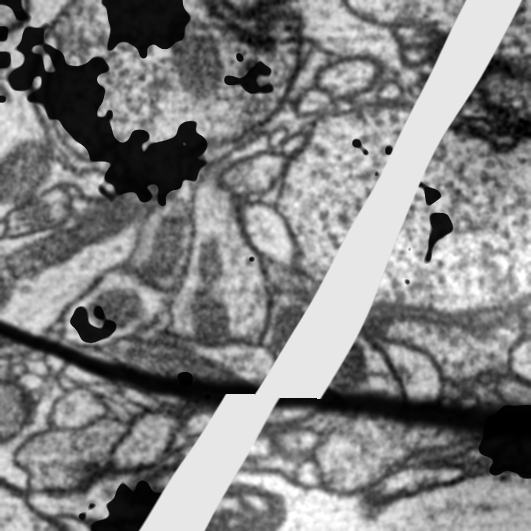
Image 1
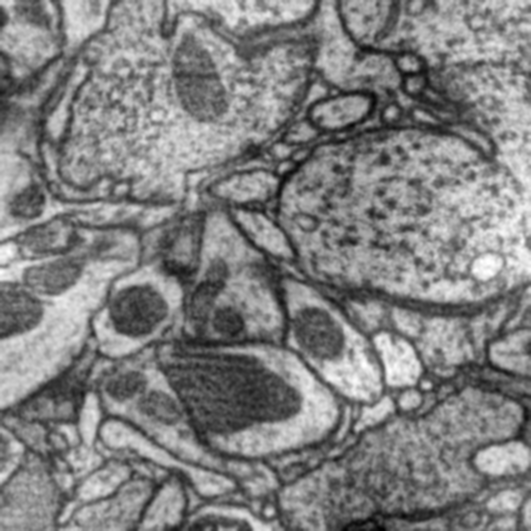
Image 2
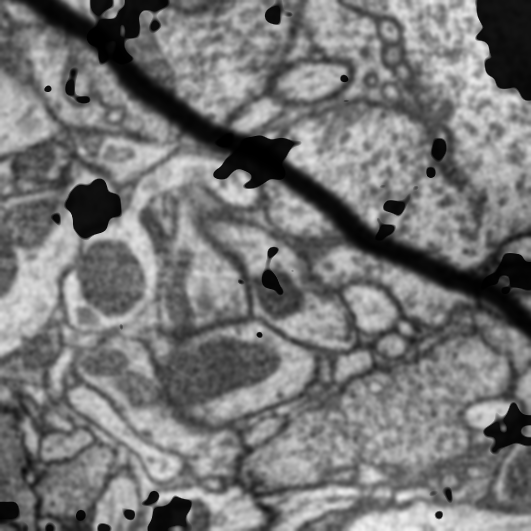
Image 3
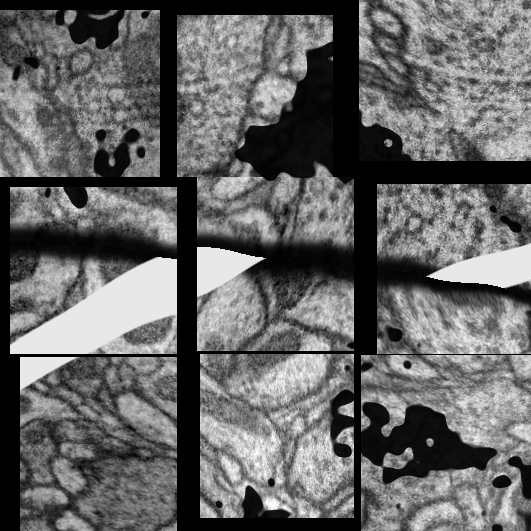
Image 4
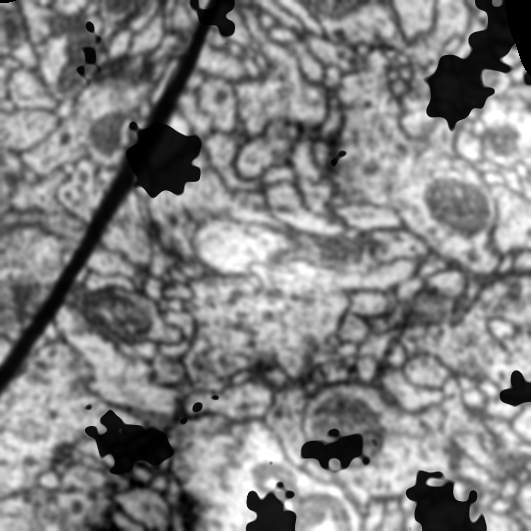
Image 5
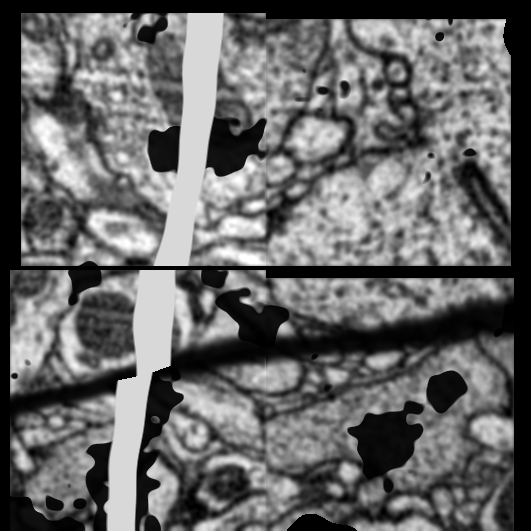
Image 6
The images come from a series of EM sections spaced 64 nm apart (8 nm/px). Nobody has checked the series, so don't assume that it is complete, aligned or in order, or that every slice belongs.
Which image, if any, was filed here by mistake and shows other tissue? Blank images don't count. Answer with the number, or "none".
5

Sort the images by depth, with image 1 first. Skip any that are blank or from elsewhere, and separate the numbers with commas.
1, 2, 3, 6, 4

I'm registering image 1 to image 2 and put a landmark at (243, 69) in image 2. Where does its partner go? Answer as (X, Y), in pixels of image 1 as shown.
(242, 37)

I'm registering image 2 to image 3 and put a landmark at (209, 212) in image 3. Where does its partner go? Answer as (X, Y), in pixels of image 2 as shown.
(237, 249)

